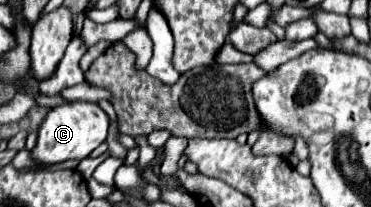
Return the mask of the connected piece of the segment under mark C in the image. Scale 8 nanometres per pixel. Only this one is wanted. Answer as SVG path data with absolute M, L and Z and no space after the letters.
M75 100L75 102L55 106L49 110L49 114L45 116L45 120L39 128L37 146L31 150L31 156L39 164L83 160L85 156L91 154L91 150L95 150L101 142L105 142L107 128L109 128L109 116L95 102Z

